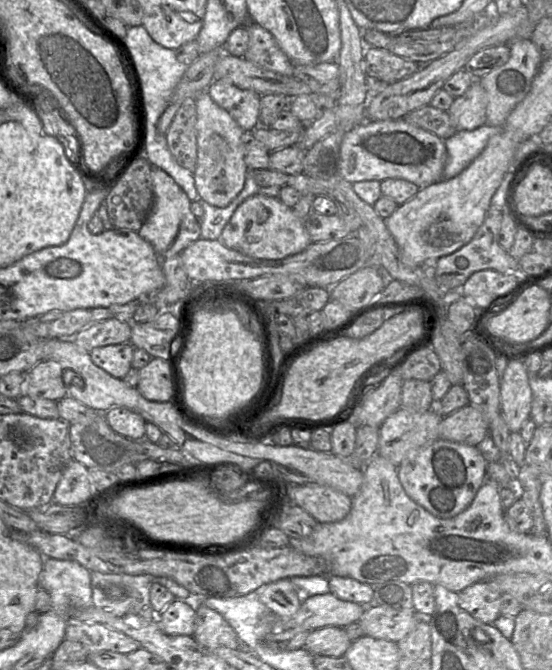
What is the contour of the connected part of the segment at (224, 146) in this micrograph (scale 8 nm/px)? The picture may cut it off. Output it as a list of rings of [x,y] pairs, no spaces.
[[[207,91],[196,97],[197,165],[196,189],[201,199],[216,207],[227,207],[242,191],[248,175],[245,162],[246,134],[233,117],[217,105]]]

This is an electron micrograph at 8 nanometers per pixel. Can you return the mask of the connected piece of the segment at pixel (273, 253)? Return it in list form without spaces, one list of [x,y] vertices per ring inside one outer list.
[[[262,194],[248,197],[236,209],[218,240],[220,240],[225,246],[250,257],[269,260],[282,259],[297,254],[312,243],[305,228],[304,220],[298,218],[292,208],[285,205],[278,197],[271,197]]]

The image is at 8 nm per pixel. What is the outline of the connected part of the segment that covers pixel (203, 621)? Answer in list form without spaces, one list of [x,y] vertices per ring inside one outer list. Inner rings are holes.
[[[196,603],[193,637],[207,649],[219,646],[237,648],[238,645],[238,636],[225,618],[202,603]]]

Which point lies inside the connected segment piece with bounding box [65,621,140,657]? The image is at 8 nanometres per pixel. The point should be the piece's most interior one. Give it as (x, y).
(95, 637)

